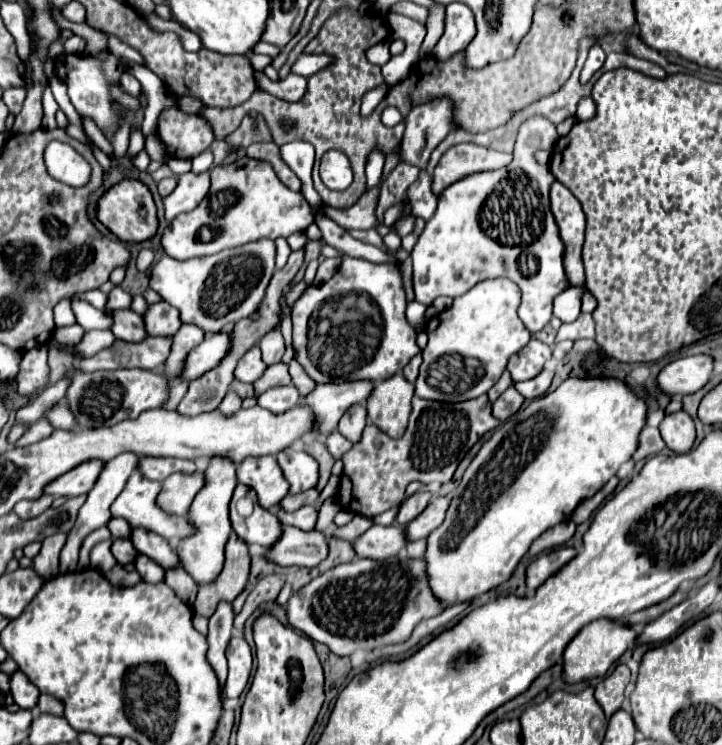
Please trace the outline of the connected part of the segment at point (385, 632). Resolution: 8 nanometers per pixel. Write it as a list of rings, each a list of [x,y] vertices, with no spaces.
[[[404,554],[386,558],[386,566],[378,560],[354,560],[348,564],[340,564],[322,572],[310,584],[292,594],[288,604],[288,622],[302,630],[308,638],[326,644],[334,654],[350,656],[356,650],[374,650],[388,644],[406,642],[414,630],[414,626],[424,620],[438,616],[446,610],[446,606],[434,596],[426,578],[426,560],[424,558],[408,558]]]

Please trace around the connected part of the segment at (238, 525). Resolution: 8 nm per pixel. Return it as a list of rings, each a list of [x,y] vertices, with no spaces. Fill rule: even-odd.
[[[238,484],[230,502],[230,512],[232,512],[232,528],[234,532],[248,544],[260,544],[262,548],[272,546],[276,542],[276,534],[280,534],[280,520],[276,518],[274,512],[262,508],[258,504],[256,492],[244,484]],[[244,496],[250,496],[254,504],[254,512],[250,516],[240,516],[236,510],[236,502]]]

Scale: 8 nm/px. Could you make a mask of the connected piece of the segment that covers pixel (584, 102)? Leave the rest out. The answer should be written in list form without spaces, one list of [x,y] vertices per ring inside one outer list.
[[[584,96],[578,104],[578,110],[576,110],[576,120],[578,122],[584,122],[584,120],[590,120],[594,118],[596,114],[596,102],[592,100],[592,96]]]

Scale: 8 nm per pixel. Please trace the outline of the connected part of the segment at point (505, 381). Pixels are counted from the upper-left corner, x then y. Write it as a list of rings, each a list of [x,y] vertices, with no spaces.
[[[504,370],[504,374],[500,376],[500,380],[488,390],[488,398],[490,398],[490,402],[496,402],[496,398],[498,398],[508,386],[512,386],[512,378],[510,378],[510,372]]]

